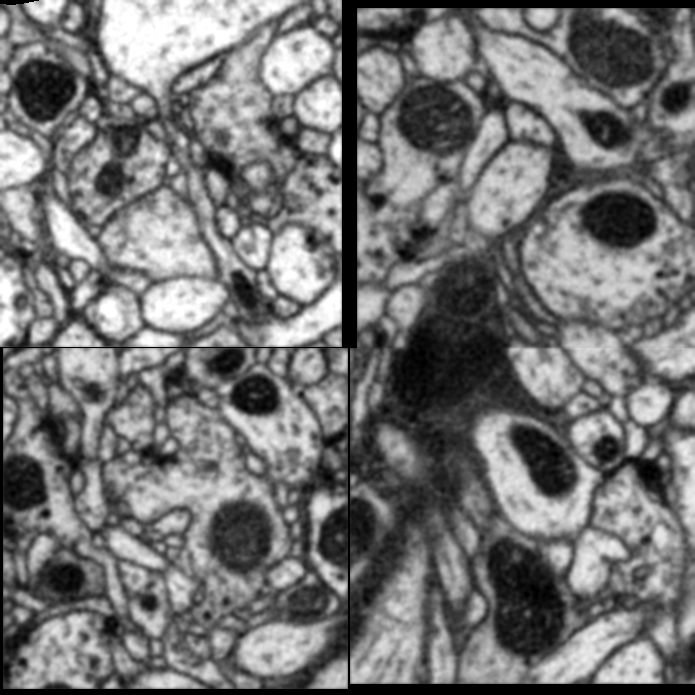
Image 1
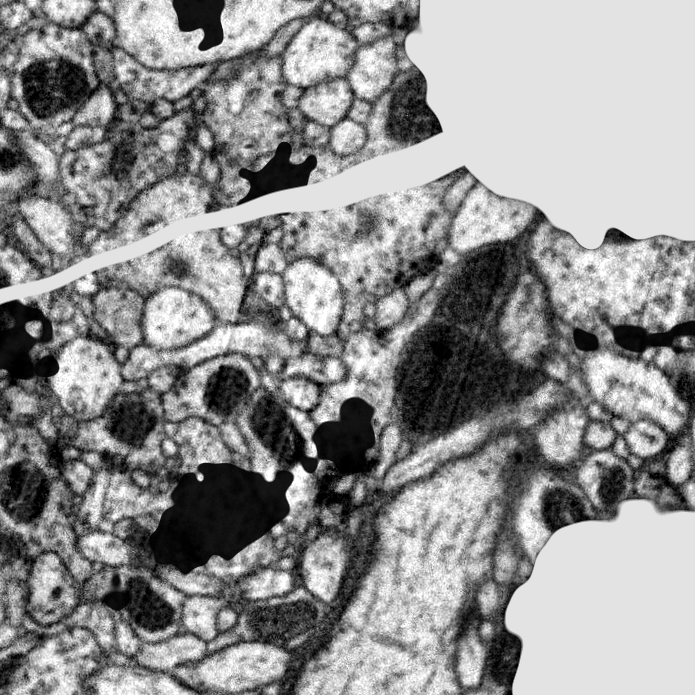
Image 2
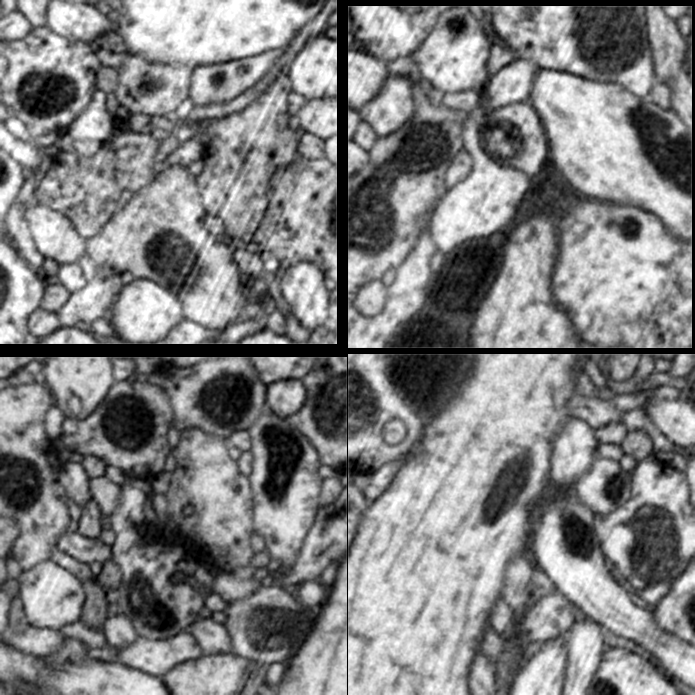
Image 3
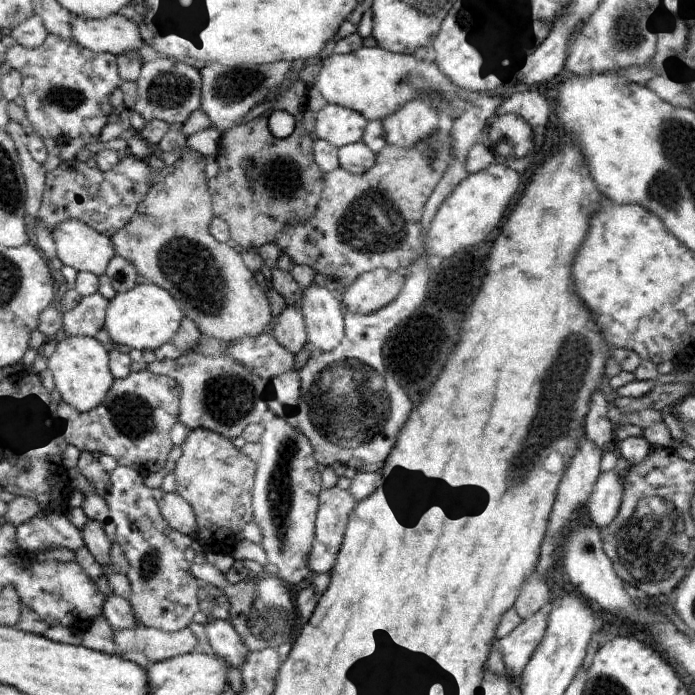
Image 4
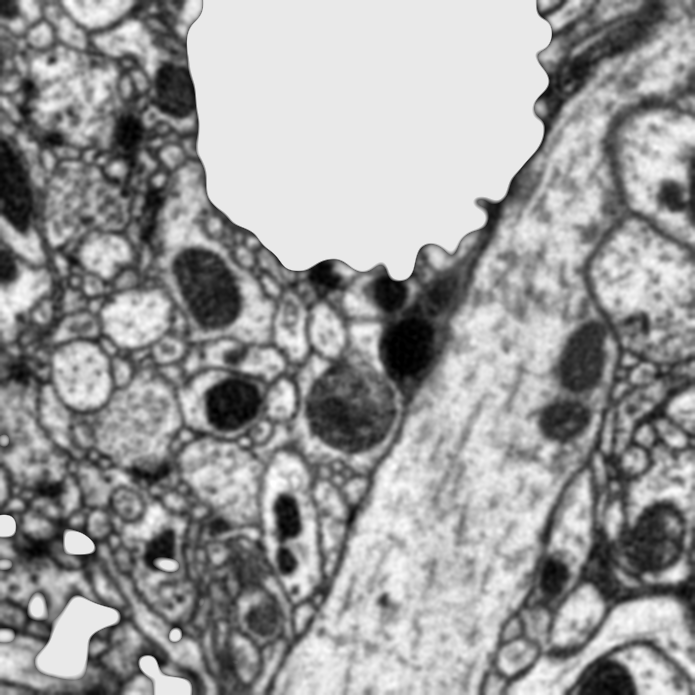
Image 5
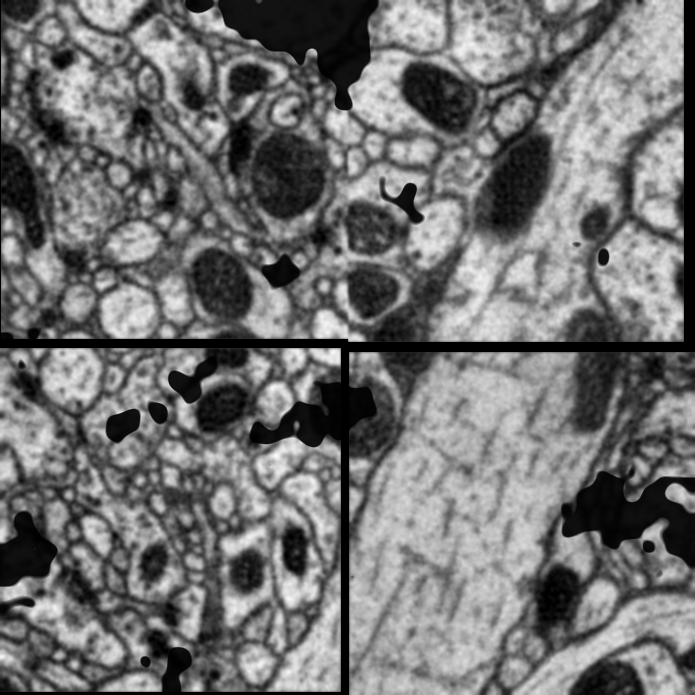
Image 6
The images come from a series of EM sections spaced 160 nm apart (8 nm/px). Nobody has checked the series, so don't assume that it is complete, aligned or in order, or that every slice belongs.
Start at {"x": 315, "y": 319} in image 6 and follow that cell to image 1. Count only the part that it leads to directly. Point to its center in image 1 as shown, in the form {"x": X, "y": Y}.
{"x": 303, "y": 266}

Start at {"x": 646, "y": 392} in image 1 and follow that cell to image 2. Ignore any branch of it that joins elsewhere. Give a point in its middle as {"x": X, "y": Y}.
{"x": 645, "y": 439}

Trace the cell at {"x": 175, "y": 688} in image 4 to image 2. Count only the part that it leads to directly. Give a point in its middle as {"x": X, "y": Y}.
{"x": 246, "y": 666}

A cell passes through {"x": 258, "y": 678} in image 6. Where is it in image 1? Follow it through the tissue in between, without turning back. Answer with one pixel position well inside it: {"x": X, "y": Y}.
{"x": 183, "y": 591}

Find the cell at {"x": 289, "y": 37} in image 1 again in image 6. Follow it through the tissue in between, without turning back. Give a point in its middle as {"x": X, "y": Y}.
{"x": 395, "y": 92}

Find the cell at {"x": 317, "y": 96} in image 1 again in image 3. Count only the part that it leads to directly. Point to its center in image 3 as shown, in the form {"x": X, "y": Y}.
{"x": 324, "y": 118}

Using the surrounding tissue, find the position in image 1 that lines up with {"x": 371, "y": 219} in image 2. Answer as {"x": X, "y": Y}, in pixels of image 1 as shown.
{"x": 374, "y": 209}

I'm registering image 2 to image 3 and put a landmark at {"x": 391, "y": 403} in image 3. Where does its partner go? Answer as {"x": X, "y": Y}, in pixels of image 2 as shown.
{"x": 396, "y": 413}

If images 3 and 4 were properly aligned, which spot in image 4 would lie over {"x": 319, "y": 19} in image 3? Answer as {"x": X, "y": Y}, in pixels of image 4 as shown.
{"x": 330, "y": 23}

